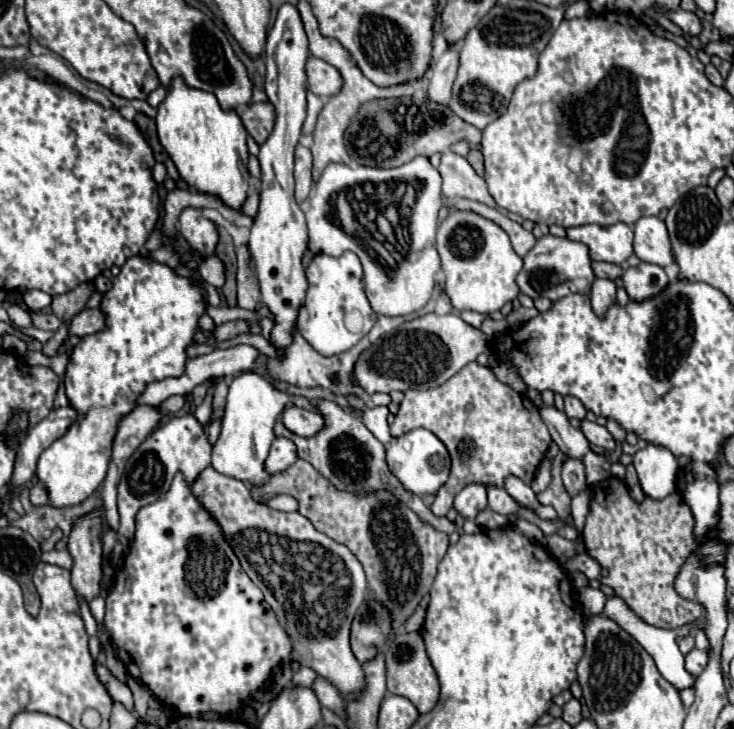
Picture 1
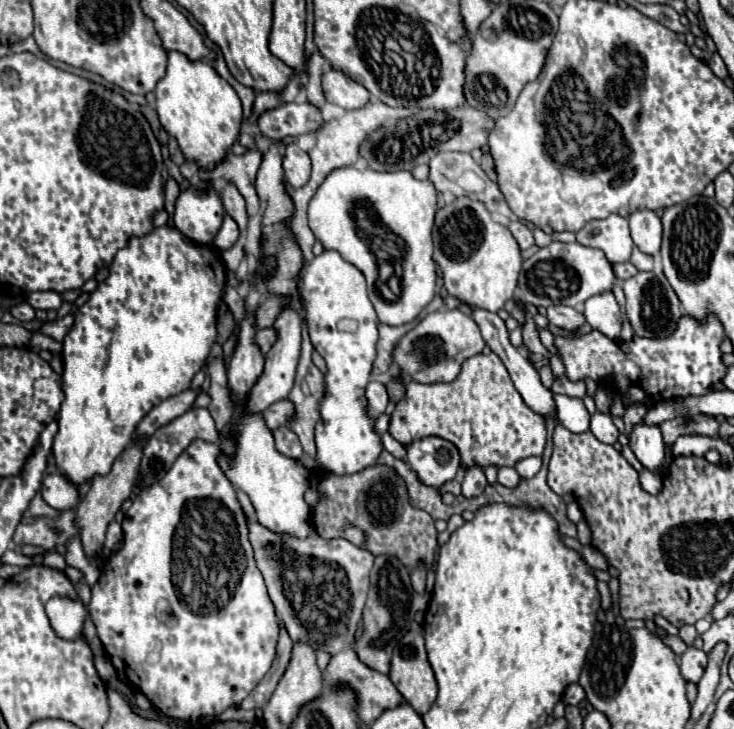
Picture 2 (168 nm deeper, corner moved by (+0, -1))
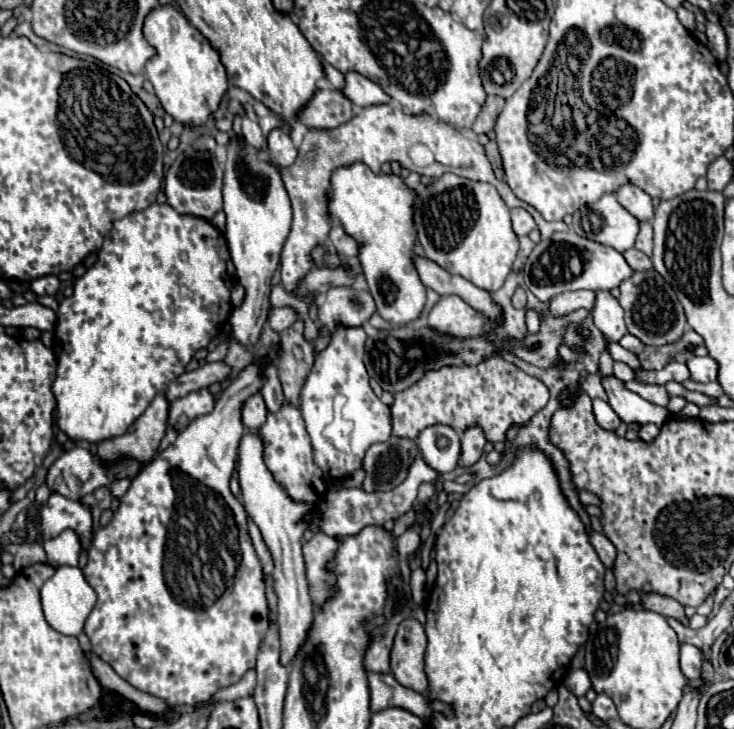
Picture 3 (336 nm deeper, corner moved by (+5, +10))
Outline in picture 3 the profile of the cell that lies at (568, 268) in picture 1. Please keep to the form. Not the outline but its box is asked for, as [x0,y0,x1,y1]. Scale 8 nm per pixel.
[523,231,635,301]

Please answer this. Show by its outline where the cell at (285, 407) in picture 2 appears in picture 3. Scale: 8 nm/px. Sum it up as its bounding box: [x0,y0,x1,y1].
[241,395,267,429]

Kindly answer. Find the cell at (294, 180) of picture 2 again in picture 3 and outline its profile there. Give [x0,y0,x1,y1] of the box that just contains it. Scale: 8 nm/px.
[267,127,297,167]

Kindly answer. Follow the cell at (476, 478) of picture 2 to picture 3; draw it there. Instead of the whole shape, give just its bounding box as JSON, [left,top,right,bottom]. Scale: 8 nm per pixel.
[461,425,487,467]

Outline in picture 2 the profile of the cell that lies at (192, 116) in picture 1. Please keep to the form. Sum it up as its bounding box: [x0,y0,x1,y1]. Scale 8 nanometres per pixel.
[156,52,242,170]

